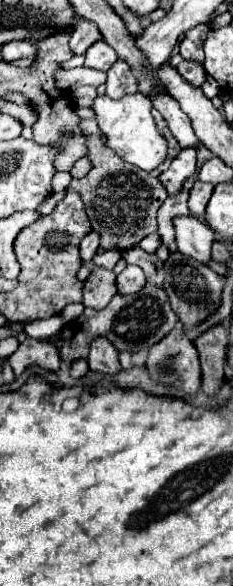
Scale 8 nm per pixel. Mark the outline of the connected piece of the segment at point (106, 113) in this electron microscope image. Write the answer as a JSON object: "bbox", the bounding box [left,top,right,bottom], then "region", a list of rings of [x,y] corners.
{"bbox":[90,93,168,171],"region":[[[134,93],[134,95],[126,95],[122,99],[110,99],[106,95],[98,95],[94,99],[94,103],[90,105],[90,109],[96,115],[96,123],[102,133],[102,141],[112,151],[116,151],[118,157],[122,157],[124,161],[128,161],[144,171],[154,171],[160,163],[166,161],[168,143],[156,129],[154,117],[150,113],[152,103],[146,95]]]}

